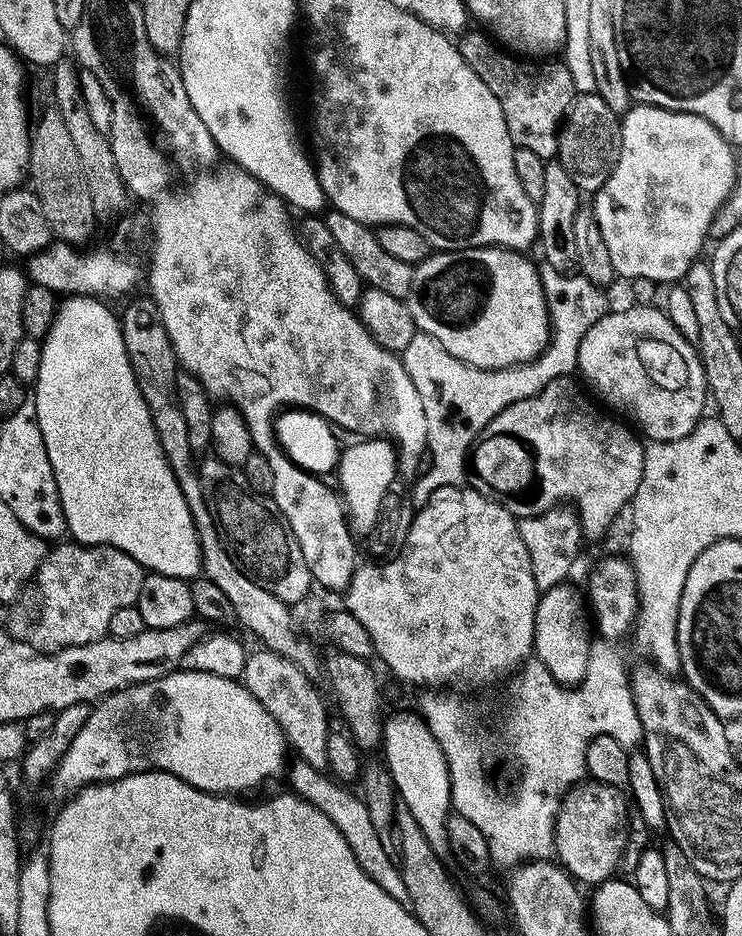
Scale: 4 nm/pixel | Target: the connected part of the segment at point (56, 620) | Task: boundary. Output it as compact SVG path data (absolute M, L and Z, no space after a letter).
M72 540L57 543L45 553L34 579L25 584L12 604L8 612L6 631L16 640L26 642L32 648L46 653L105 638L110 619L116 610L122 606L135 605L145 575L145 569L122 548L77 544Z

